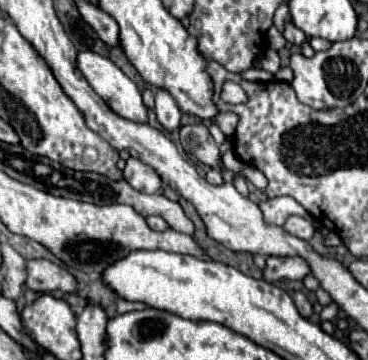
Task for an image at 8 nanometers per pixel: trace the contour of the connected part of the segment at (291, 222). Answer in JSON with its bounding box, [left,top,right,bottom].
[284,216,314,240]

